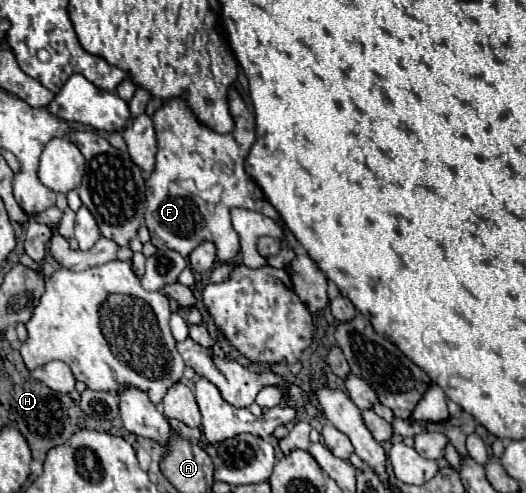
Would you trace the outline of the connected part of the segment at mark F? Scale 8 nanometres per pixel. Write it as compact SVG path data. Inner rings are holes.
M235 86L229 88L227 102L229 114L235 122L235 128L227 134L217 134L209 126L199 122L199 118L191 112L185 100L179 98L167 100L165 106L153 114L159 150L155 156L155 170L151 172L145 190L145 222L149 226L151 242L155 244L155 248L171 248L183 258L187 258L203 240L211 240L217 246L217 258L221 262L231 262L239 252L239 234L231 226L231 208L255 210L281 224L277 210L269 204L255 180L251 180L251 176L245 172L245 158L255 142L255 118L247 110ZM193 168L207 168L207 180L211 180L209 168L225 168L225 184L223 180L215 178L221 186L209 188L219 194L213 194L205 200L181 188L179 180L193 178Z

